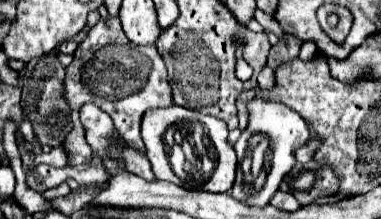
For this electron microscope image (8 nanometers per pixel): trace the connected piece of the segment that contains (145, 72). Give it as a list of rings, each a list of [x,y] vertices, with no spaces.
[[[110,16],[108,22],[100,20],[94,28],[88,30],[88,36],[78,44],[78,50],[74,52],[74,60],[66,68],[64,96],[66,102],[70,104],[70,116],[74,122],[72,132],[66,136],[62,144],[68,156],[68,166],[86,164],[92,160],[90,146],[84,140],[84,128],[78,120],[78,112],[82,104],[96,102],[106,114],[112,116],[118,132],[124,132],[126,144],[134,144],[134,148],[138,148],[138,152],[142,154],[146,154],[140,136],[142,114],[148,108],[164,108],[174,104],[168,72],[156,46],[130,44],[130,40],[126,40],[126,34],[122,32],[122,24],[118,16]]]

